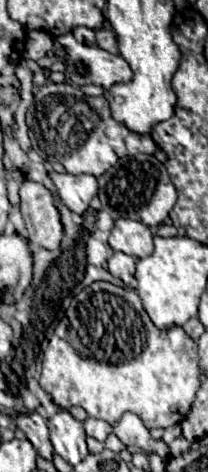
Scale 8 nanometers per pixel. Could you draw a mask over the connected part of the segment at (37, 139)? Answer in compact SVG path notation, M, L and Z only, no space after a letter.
M48 82L46 86L38 88L34 92L32 108L26 114L26 122L32 148L44 160L64 164L70 174L100 176L112 168L120 156L156 152L156 144L148 134L136 134L110 116L110 108L103 95L86 97L80 88L74 88L70 84Z

